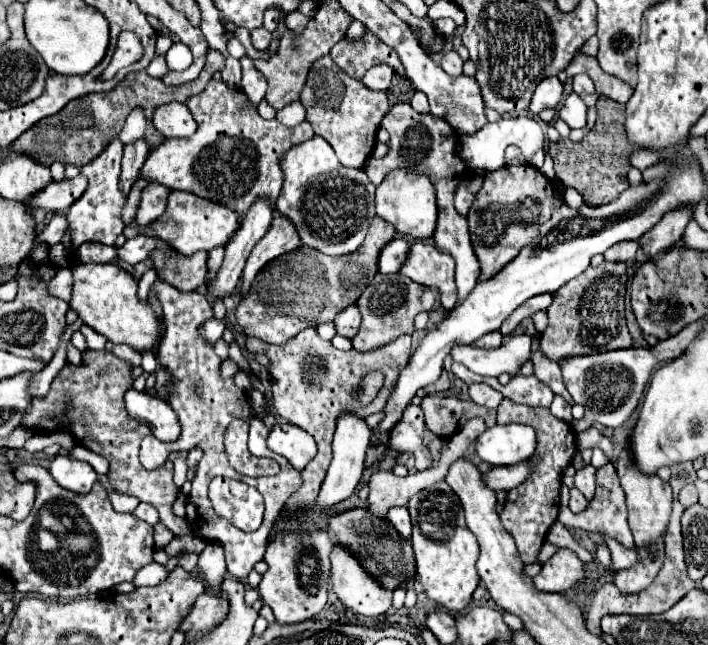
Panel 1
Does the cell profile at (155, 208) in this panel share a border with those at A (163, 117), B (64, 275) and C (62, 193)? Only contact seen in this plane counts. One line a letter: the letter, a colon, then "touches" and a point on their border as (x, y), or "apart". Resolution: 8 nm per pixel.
A: apart
B: apart
C: apart

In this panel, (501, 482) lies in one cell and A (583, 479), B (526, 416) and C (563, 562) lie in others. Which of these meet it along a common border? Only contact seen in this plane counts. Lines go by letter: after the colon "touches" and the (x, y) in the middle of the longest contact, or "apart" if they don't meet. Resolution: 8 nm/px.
A: apart
B: touches (524, 479)
C: apart

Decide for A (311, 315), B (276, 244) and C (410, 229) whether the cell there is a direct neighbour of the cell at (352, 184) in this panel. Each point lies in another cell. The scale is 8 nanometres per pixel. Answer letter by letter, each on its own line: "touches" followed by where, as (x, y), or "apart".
A: touches (345, 254)
B: touches (292, 226)
C: touches (374, 201)

